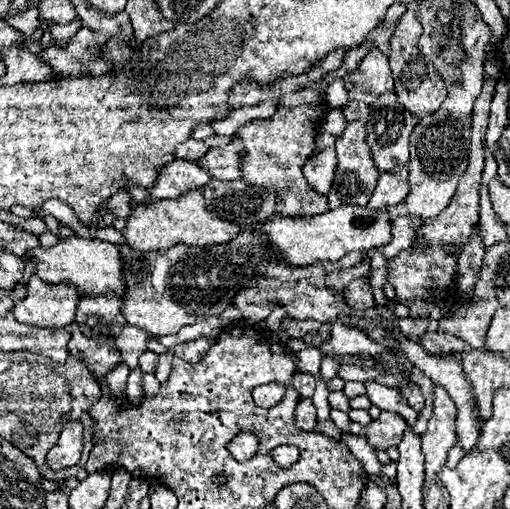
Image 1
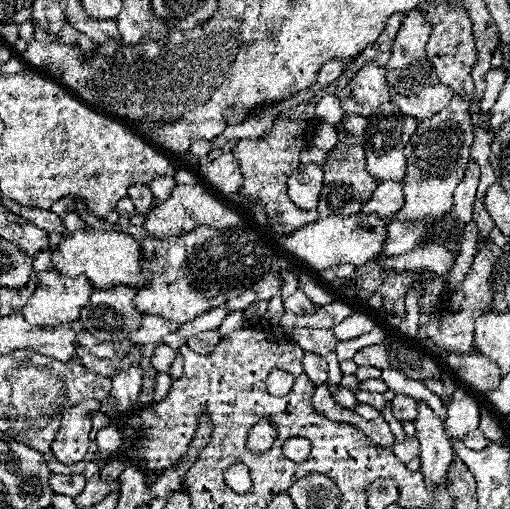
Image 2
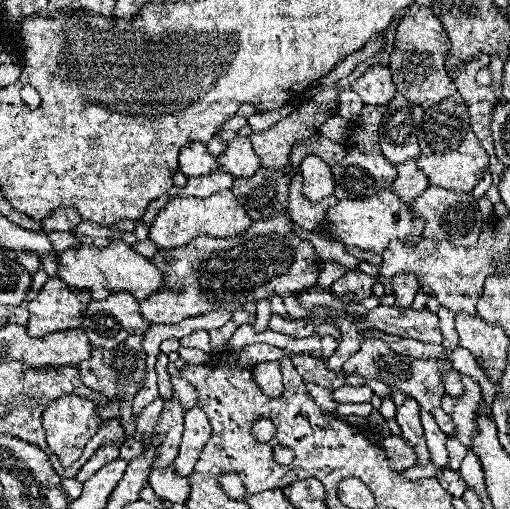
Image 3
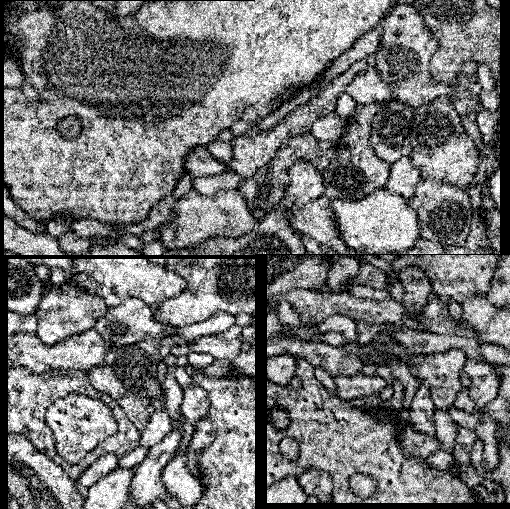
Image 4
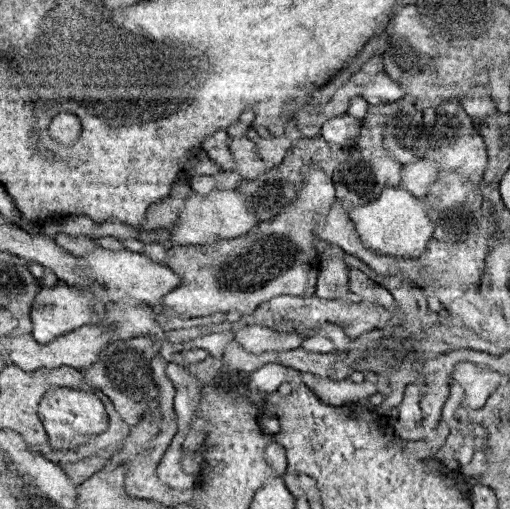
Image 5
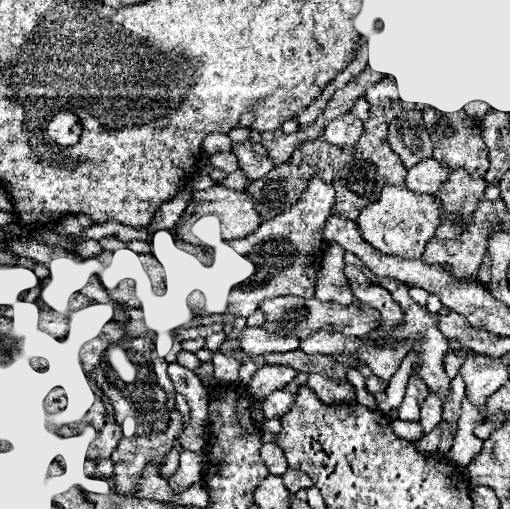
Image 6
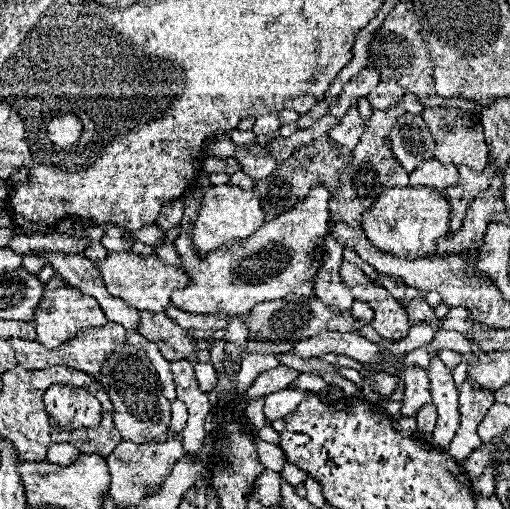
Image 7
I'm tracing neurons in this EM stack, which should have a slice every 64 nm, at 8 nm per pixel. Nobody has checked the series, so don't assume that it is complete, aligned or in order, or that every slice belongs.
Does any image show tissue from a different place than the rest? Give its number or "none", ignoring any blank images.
none

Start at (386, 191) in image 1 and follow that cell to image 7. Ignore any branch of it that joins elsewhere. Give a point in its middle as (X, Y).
(430, 174)

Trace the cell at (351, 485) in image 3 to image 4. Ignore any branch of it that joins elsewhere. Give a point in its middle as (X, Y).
(362, 485)

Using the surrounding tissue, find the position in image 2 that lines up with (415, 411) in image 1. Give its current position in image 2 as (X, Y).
(434, 395)

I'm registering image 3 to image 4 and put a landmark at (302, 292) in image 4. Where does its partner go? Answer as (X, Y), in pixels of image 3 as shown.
(291, 299)

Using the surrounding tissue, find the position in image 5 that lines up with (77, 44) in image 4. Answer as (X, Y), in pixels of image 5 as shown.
(73, 43)

